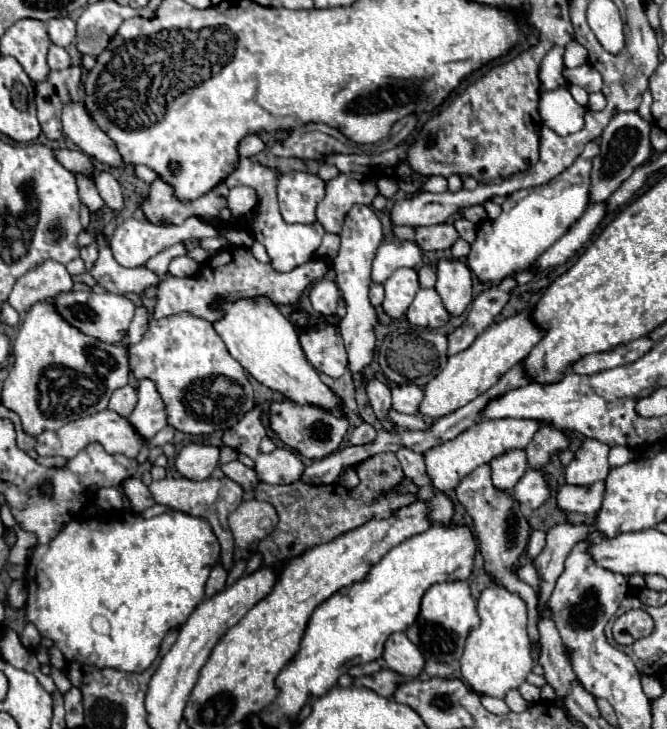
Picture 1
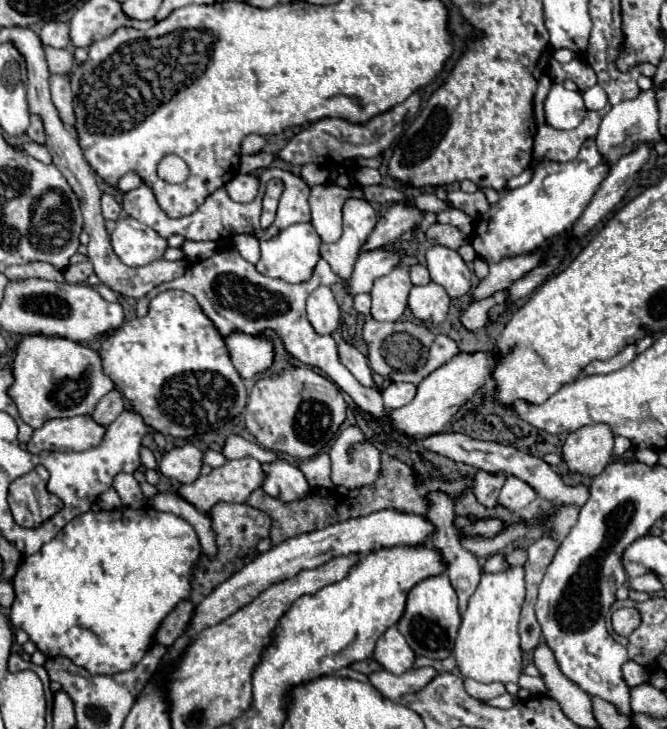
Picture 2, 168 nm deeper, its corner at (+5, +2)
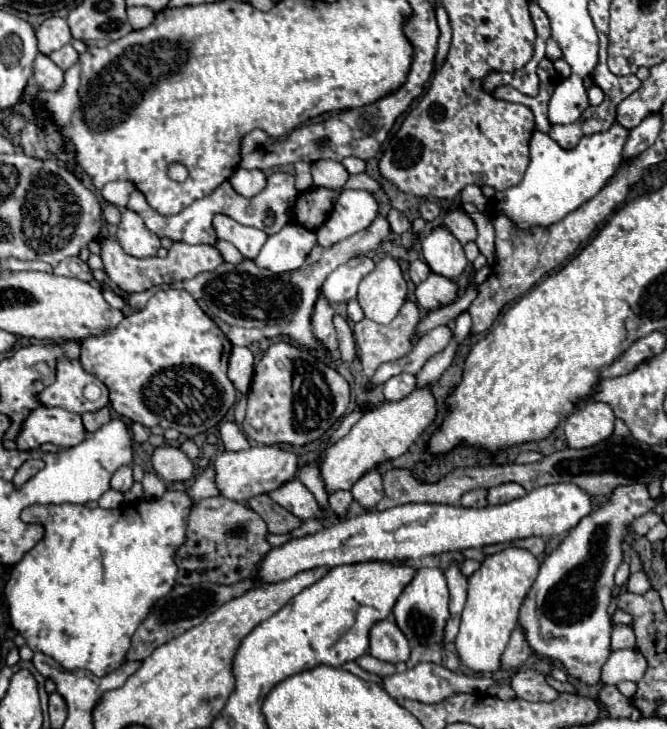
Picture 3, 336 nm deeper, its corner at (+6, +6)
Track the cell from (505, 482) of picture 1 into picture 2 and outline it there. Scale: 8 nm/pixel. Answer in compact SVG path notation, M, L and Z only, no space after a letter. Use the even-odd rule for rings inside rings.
M477 470L475 482L473 482L477 502L481 502L483 506L489 506L489 508L495 506L499 490L505 480L507 480L507 474L503 474L503 472L493 474L493 472L485 472L485 470Z

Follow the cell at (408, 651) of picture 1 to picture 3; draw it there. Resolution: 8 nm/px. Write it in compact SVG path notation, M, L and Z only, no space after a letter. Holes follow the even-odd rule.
M392 618L380 620L370 628L370 648L368 652L384 662L406 662L410 656L410 646L406 636L396 628Z

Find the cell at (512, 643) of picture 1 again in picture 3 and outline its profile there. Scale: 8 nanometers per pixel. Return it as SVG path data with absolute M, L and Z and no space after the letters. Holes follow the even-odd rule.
M504 548L480 562L480 568L468 578L468 600L462 610L460 632L454 640L460 660L474 672L496 672L500 658L518 624L518 610L532 582L538 576L538 558L526 548Z

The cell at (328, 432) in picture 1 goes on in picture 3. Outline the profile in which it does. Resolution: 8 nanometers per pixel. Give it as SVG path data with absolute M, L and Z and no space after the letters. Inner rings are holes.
M284 340L272 342L254 368L242 430L246 438L258 444L304 446L330 430L332 424L346 412L348 402L348 382L334 368L308 350Z

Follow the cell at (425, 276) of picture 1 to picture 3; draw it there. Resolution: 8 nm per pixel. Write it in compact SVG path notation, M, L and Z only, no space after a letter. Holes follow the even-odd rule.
M414 260L412 264L410 264L410 280L414 282L414 284L420 284L420 282L424 282L426 278L428 278L428 274L430 274L430 268L428 268L428 264L424 262L424 260Z

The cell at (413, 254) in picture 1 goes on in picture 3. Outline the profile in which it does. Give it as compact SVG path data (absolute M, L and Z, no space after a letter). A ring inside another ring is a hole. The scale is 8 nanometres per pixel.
M356 256L352 260L348 260L346 264L338 266L322 284L322 294L328 302L338 304L338 302L348 302L352 298L356 298L358 292L358 284L360 280L372 272L374 262L366 256Z

